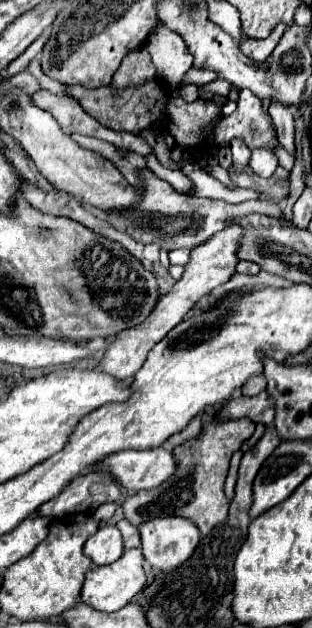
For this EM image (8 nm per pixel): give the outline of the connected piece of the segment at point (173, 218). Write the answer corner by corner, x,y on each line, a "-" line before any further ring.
150,170
142,172
146,180
146,192
142,194
140,204
136,204
132,210
126,210
124,214
112,214
110,224
132,236
136,242
142,244
158,244
160,248
174,250
174,248
196,248
204,240
208,240
212,234
220,232
226,226
228,218
236,216
248,216
248,214
268,214
272,218
282,216
282,206
270,200
248,200
242,204
226,204
224,200
210,200
210,198
198,198
198,196
184,196
172,190
172,186
160,178
156,178

